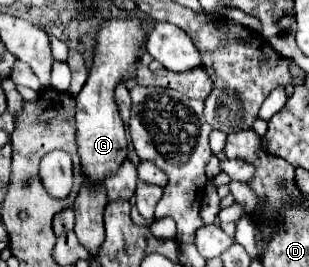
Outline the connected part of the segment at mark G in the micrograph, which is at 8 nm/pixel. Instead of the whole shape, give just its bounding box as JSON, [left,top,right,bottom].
[75,17,145,183]

